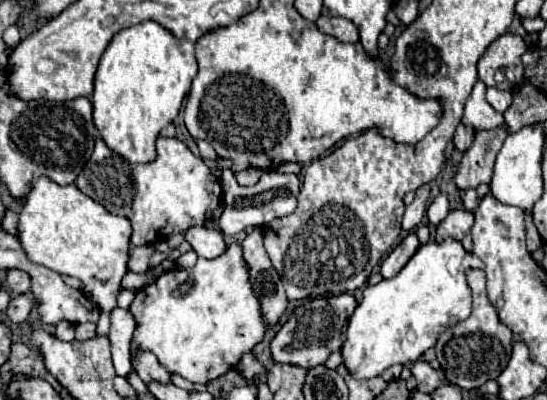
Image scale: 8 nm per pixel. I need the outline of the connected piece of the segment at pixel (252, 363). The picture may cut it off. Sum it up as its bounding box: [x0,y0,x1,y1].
[235,352,263,380]

